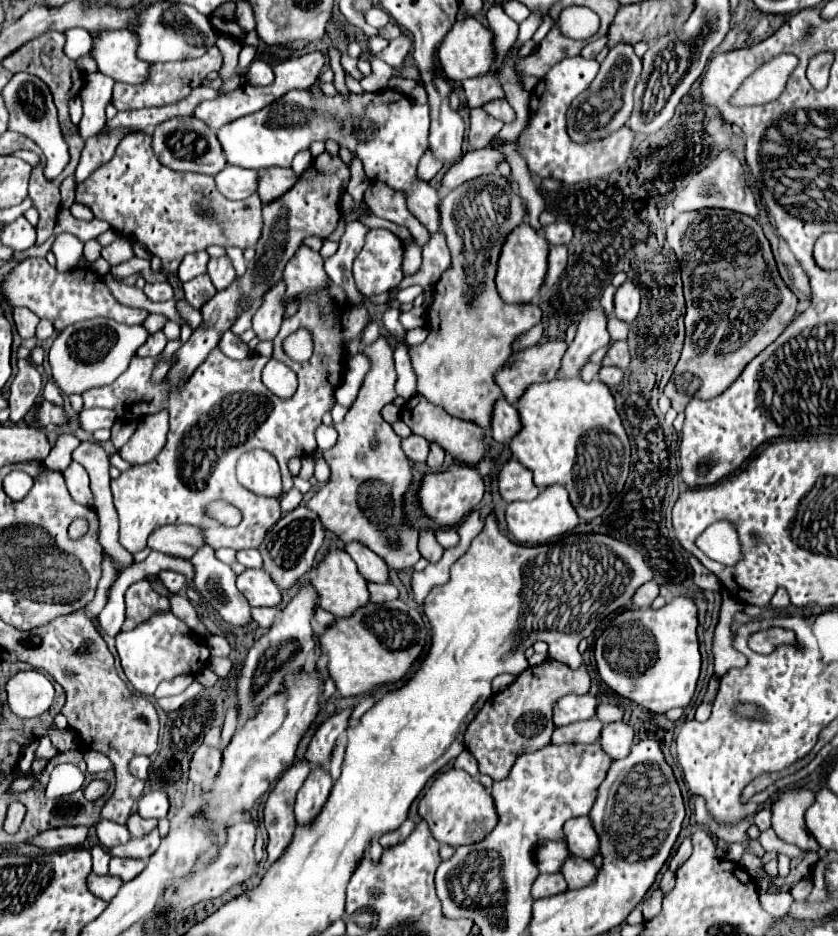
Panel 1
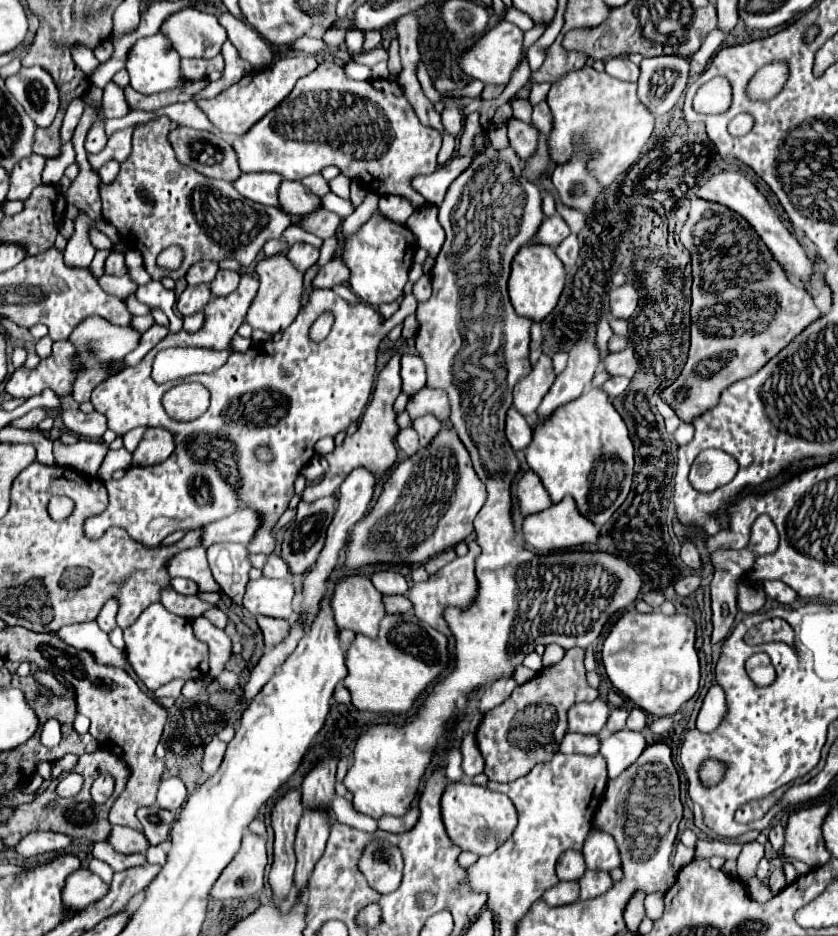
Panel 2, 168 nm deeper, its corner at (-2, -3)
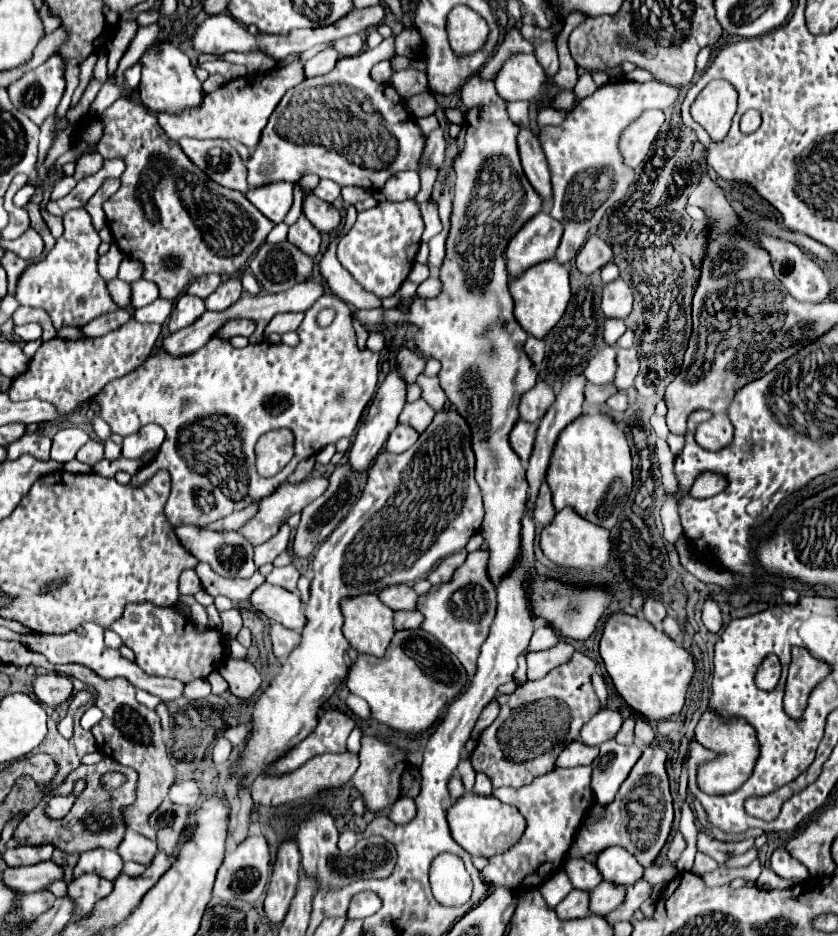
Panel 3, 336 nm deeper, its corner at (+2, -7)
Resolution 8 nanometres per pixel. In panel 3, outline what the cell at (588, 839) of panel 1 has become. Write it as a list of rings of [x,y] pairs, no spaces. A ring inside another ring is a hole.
[[[613,846],[603,850],[597,856],[597,868],[603,874],[603,880],[613,882],[613,884],[621,884],[621,886],[629,886],[635,884],[643,878],[643,866],[635,860],[635,856],[631,856],[627,850]]]

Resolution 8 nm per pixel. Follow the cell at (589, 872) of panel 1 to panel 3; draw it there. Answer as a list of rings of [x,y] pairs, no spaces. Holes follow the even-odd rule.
[[[603,882],[589,896],[591,896],[591,912],[595,912],[597,916],[607,916],[625,902],[625,888],[619,888],[611,882]]]

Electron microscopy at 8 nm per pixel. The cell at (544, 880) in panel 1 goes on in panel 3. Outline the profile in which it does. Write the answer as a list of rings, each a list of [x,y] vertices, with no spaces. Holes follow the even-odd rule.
[[[571,890],[571,894],[555,906],[561,920],[577,920],[589,916],[589,894],[583,890]]]

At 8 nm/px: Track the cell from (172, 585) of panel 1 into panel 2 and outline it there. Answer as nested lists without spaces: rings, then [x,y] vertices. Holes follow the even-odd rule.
[[[171,578],[171,588],[179,594],[197,594],[197,584],[187,578]]]

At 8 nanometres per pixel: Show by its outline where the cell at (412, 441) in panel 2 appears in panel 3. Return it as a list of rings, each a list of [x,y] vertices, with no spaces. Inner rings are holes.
[[[397,424],[393,428],[393,432],[389,434],[389,440],[387,440],[385,448],[389,452],[405,452],[407,448],[411,448],[417,442],[417,438],[419,438],[419,434],[411,426]]]

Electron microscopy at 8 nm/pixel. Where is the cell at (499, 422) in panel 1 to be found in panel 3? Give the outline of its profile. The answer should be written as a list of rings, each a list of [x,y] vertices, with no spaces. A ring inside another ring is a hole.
[[[519,420],[519,424],[515,424],[515,428],[511,430],[511,448],[517,452],[517,456],[525,462],[531,456],[533,450],[533,442],[535,442],[535,432],[537,432],[537,424],[531,422],[523,422]]]

